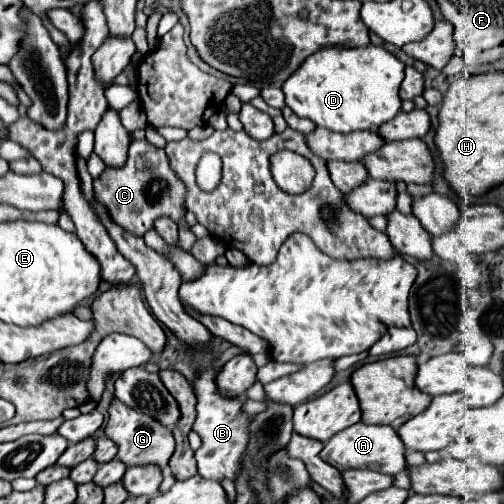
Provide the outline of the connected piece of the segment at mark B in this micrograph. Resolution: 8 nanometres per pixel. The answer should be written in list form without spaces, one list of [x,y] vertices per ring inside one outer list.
[[[204,369],[200,377],[192,383],[198,399],[198,419],[194,423],[194,431],[200,433],[202,437],[202,447],[196,451],[196,461],[198,461],[198,473],[206,479],[216,479],[222,481],[224,477],[234,479],[236,477],[236,467],[240,465],[240,451],[244,451],[248,443],[248,421],[250,415],[240,415],[240,399],[224,399],[216,391],[214,383],[214,371]]]

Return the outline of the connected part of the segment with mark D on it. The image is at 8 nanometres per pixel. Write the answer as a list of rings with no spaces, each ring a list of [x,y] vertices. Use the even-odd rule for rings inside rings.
[[[366,45],[360,49],[320,49],[310,55],[282,85],[286,105],[298,115],[314,121],[316,127],[336,129],[378,129],[400,113],[398,89],[404,79],[404,63],[384,47]]]

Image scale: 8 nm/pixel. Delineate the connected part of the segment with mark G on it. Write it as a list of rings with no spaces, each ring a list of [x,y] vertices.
[[[114,397],[110,401],[110,409],[108,411],[110,411],[110,419],[108,419],[106,427],[104,427],[104,433],[118,445],[118,455],[116,457],[124,459],[124,463],[128,467],[156,463],[158,467],[164,469],[168,459],[172,457],[172,451],[174,451],[172,431],[168,427],[164,427],[160,421],[156,421],[152,415],[128,407],[118,397]]]

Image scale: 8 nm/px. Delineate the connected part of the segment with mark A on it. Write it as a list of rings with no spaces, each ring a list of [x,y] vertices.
[[[356,423],[334,437],[330,437],[324,443],[324,449],[320,451],[320,457],[338,467],[338,469],[366,469],[370,467],[372,471],[386,473],[386,475],[396,475],[406,469],[406,459],[404,459],[406,447],[400,441],[398,433],[390,425],[368,425],[368,423]]]

